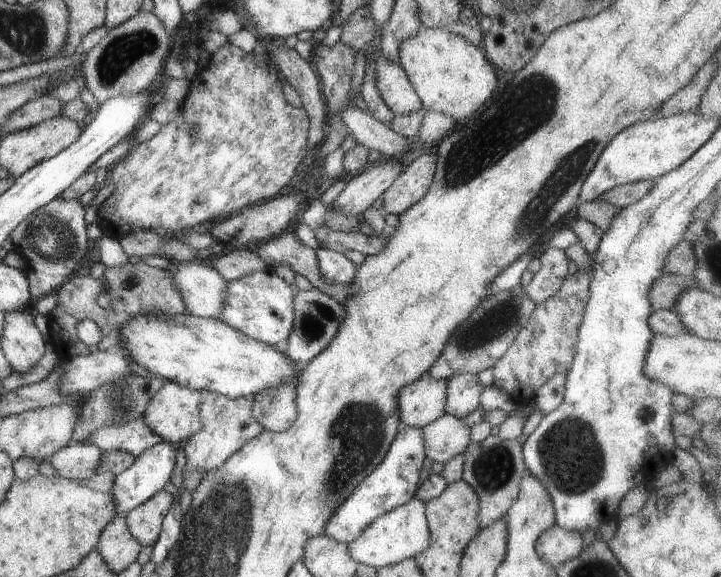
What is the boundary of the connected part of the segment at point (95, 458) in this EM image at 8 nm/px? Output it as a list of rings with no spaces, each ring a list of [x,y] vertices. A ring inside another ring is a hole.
[[[70,443],[49,459],[60,478],[80,481],[91,478],[100,466],[102,450],[90,444]]]

